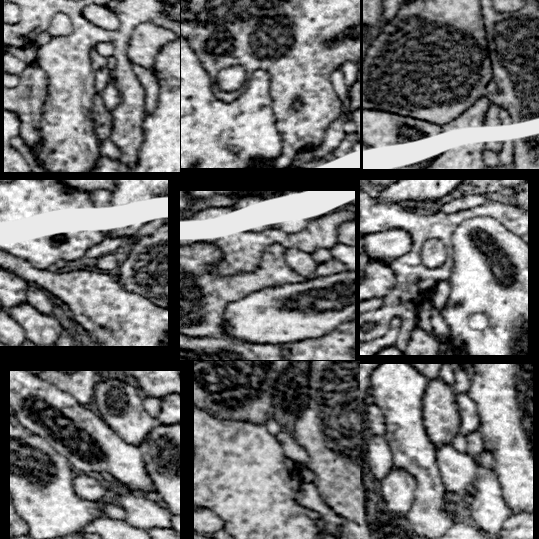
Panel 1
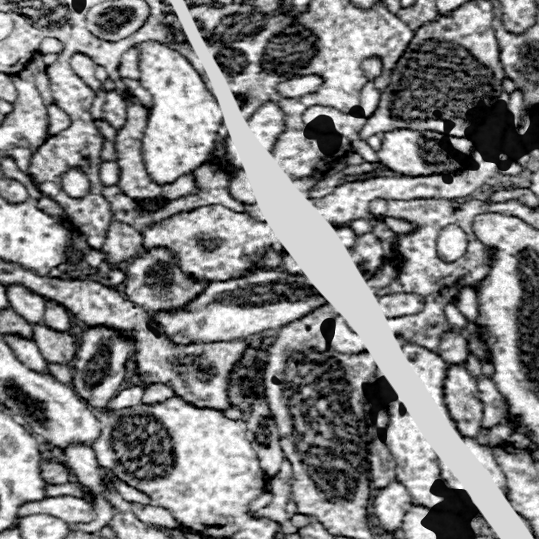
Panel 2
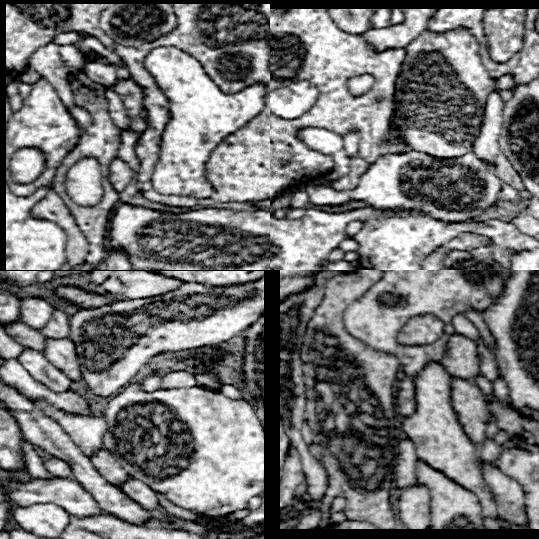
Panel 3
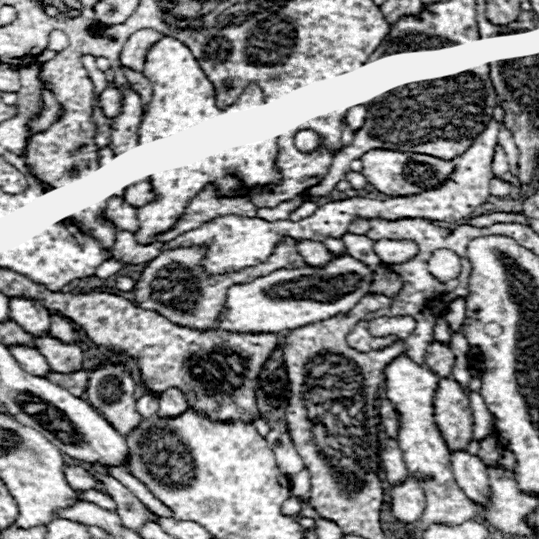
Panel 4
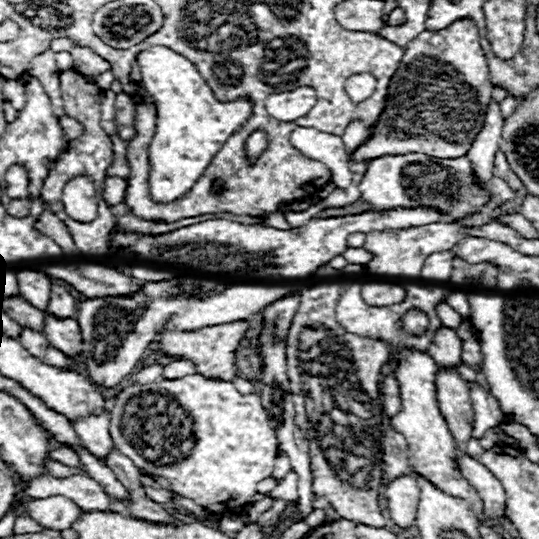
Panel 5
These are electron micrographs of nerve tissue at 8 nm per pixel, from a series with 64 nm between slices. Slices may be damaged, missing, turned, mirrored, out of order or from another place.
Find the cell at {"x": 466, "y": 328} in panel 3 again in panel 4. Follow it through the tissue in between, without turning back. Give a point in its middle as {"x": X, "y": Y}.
{"x": 443, "y": 334}

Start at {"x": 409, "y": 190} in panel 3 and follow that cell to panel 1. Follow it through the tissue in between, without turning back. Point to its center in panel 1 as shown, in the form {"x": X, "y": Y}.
{"x": 391, "y": 136}

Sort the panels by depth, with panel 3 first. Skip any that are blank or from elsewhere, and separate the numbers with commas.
3, 5, 2, 4, 1

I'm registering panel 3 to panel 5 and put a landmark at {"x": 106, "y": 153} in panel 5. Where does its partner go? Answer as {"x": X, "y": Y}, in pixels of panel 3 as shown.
{"x": 111, "y": 142}

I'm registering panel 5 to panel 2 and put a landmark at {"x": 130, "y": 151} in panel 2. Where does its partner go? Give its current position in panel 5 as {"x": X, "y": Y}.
{"x": 134, "y": 165}

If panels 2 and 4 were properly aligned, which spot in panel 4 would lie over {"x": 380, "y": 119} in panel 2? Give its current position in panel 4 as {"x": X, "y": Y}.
{"x": 367, "y": 142}

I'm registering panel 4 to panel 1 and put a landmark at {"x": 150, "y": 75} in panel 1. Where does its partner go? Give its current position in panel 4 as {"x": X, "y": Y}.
{"x": 144, "y": 82}

